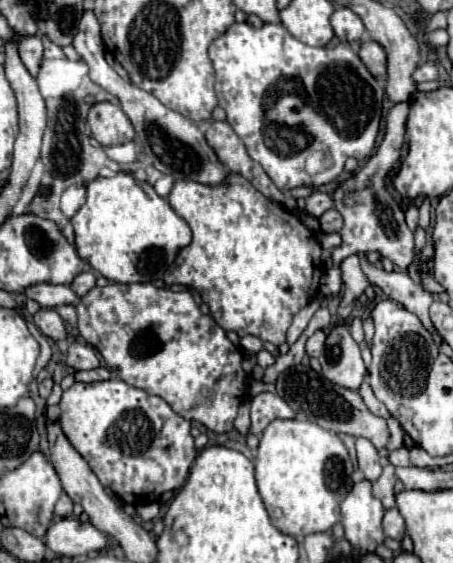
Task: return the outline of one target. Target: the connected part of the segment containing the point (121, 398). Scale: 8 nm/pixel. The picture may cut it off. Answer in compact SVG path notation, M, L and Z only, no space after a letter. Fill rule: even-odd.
M108 379L108 381L96 381L96 383L74 383L70 389L66 389L62 393L62 401L60 401L60 409L62 409L62 417L60 417L60 427L64 431L64 435L68 437L68 441L72 443L72 447L86 459L86 463L92 467L92 471L96 473L96 477L100 479L100 483L104 487L110 487L124 503L128 505L146 505L148 501L158 501L164 493L168 491L178 491L186 477L188 477L188 471L190 471L190 465L192 461L196 459L198 451L194 449L194 437L190 435L190 421L186 421L184 417L176 415L170 405L166 401L162 401L160 397L154 397L154 395L148 395L146 391L138 389L138 387L132 387L128 383L124 383L122 379Z

